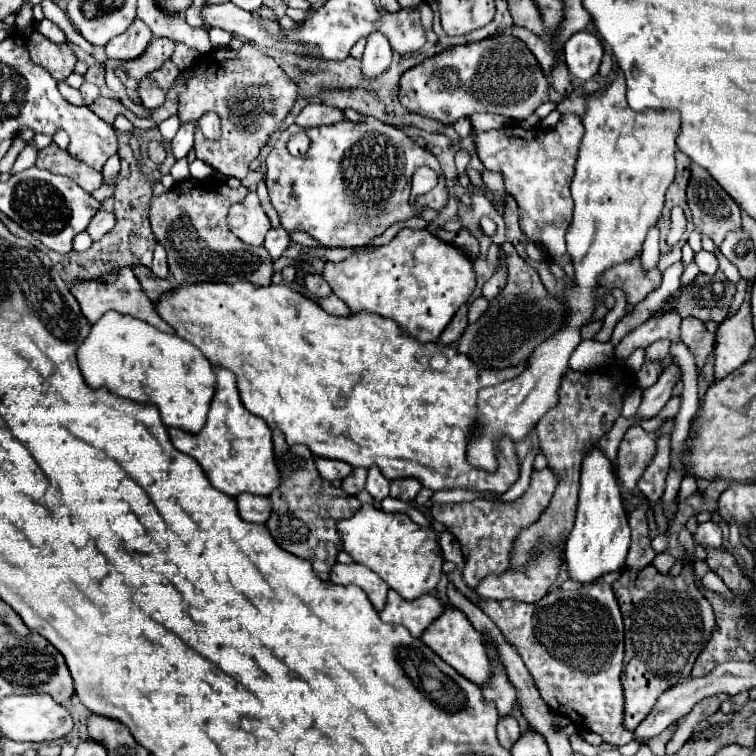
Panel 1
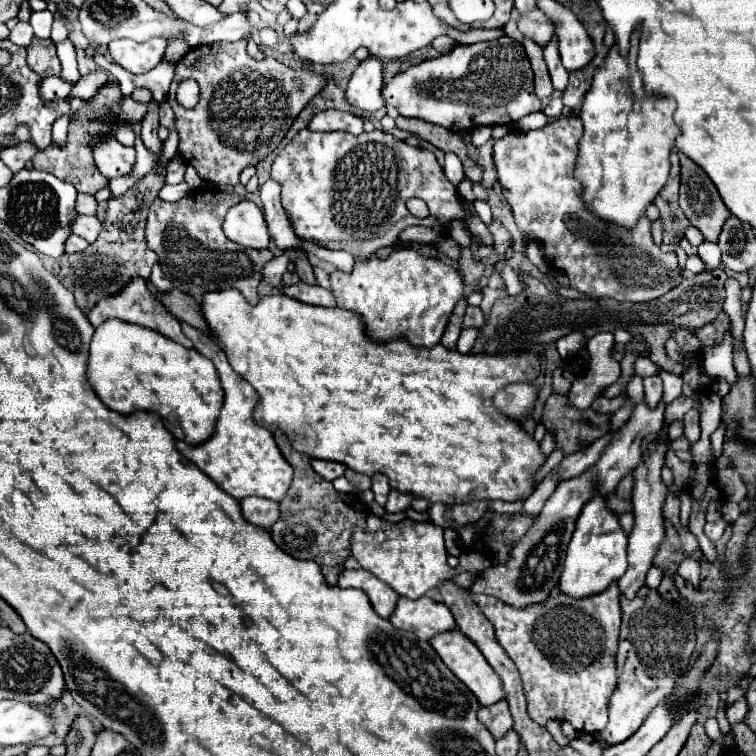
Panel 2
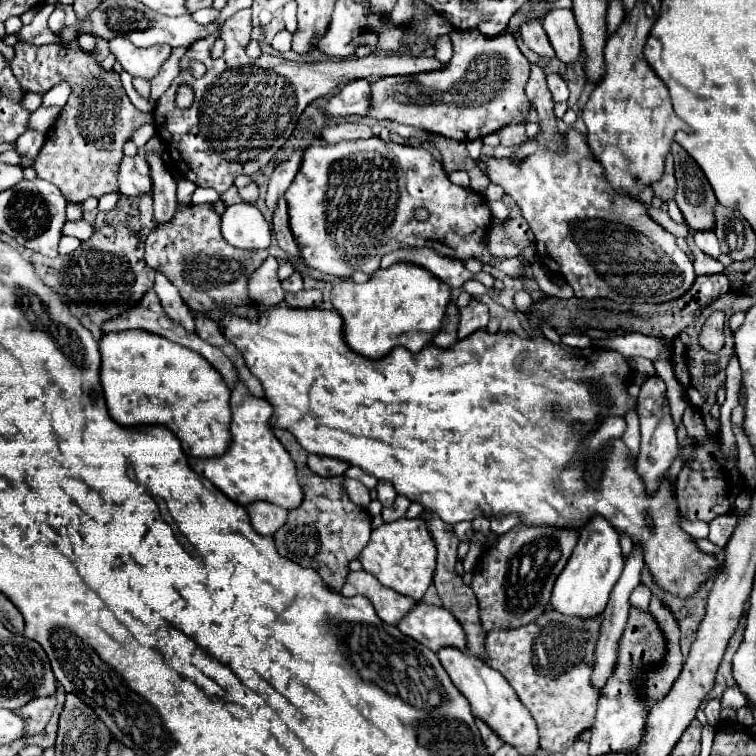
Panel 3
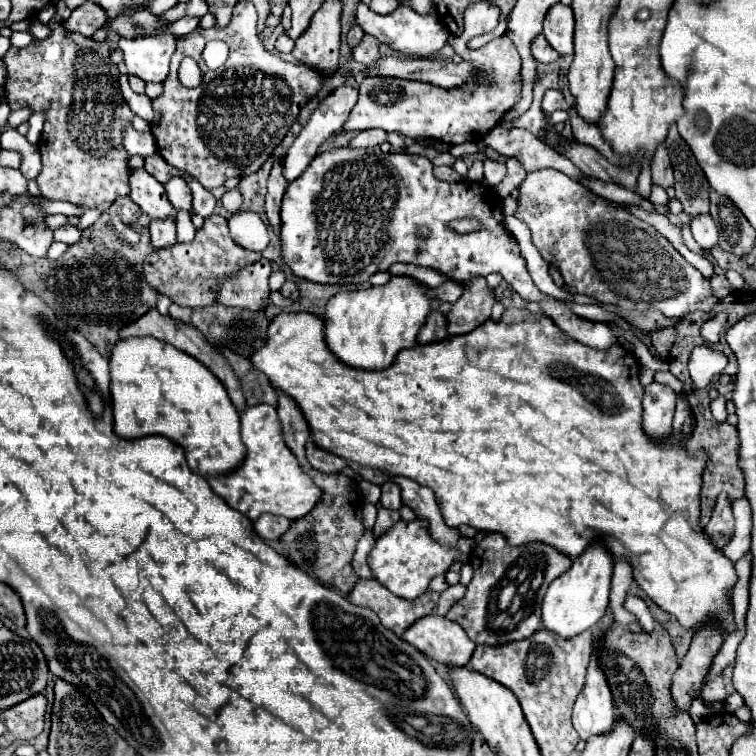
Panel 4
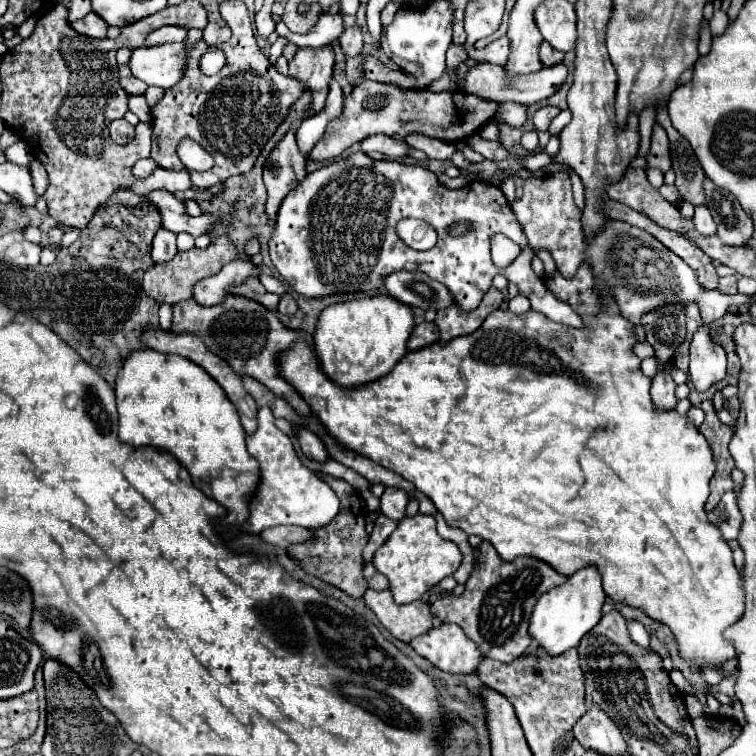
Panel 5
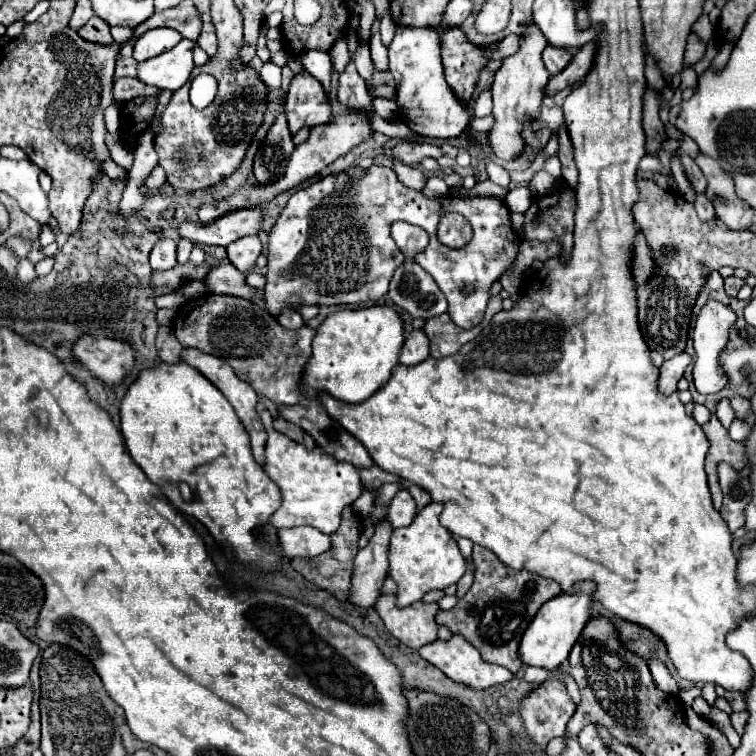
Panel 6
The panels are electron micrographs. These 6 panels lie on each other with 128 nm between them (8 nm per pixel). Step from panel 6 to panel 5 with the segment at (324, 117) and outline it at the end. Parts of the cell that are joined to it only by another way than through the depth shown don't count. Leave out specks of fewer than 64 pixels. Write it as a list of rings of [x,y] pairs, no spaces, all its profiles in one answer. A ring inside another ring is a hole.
[[[332,44],[322,46],[322,48],[300,48],[288,64],[290,64],[288,74],[298,78],[304,84],[304,88],[314,94],[306,116],[320,112],[324,108],[332,72],[334,72]]]

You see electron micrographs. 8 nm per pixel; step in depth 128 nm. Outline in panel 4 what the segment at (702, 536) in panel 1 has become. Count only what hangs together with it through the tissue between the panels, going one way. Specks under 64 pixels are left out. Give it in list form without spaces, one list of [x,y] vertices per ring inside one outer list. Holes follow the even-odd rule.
[[[722,494],[716,502],[716,508],[712,512],[712,518],[706,526],[706,534],[712,540],[712,544],[716,548],[724,548],[732,536],[734,536],[734,516],[732,516],[732,504],[728,502],[728,498]]]

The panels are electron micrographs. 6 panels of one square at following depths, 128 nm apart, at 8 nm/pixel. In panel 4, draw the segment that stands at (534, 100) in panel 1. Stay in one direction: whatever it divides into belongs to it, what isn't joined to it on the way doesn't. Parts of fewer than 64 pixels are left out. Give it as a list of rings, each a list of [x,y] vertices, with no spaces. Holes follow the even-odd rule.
[[[488,2],[470,4],[464,12],[464,32],[460,36],[450,36],[448,44],[460,54],[464,60],[476,64],[476,68],[484,68],[488,76],[492,76],[492,88],[476,88],[476,84],[464,84],[464,88],[436,88],[428,82],[416,80],[400,80],[400,78],[364,78],[358,86],[360,98],[346,120],[346,130],[366,130],[366,128],[382,128],[386,132],[402,132],[408,138],[436,138],[446,144],[462,144],[472,142],[476,138],[486,136],[502,116],[520,100],[520,54],[516,46],[508,38],[496,38],[490,44],[470,50],[468,40],[478,36],[478,10],[496,10],[496,6]]]

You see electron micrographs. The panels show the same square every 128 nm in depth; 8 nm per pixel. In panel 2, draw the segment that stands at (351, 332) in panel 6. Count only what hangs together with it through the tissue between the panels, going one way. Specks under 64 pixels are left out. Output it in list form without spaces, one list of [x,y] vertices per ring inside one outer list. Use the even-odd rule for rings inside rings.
[[[394,248],[388,258],[378,258],[376,254],[372,254],[366,260],[356,260],[352,272],[342,272],[342,270],[332,272],[330,284],[338,308],[360,312],[370,336],[374,336],[376,340],[392,340],[404,336],[408,338],[410,344],[426,348],[440,342],[456,302],[464,298],[464,280],[460,272],[454,266],[450,266],[446,260],[424,256],[414,248]]]

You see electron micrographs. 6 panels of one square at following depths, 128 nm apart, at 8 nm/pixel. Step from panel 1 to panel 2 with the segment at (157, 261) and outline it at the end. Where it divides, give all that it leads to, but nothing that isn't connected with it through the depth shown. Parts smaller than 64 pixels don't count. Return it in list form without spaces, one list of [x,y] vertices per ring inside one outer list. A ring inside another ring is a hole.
[[[154,264],[154,268],[152,268],[152,274],[150,274],[150,282],[160,290],[160,292],[168,292],[170,288],[172,288],[172,284],[170,284],[170,280],[166,280],[166,276],[164,276],[164,272],[162,272],[162,268],[158,266],[158,264]]]

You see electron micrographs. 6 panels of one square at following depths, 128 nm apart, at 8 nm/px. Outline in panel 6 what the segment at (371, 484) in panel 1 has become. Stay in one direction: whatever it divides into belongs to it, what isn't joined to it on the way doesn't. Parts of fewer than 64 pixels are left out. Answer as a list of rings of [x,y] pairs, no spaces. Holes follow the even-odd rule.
[[[398,490],[396,496],[392,498],[390,506],[388,506],[388,512],[386,512],[386,520],[394,526],[394,528],[400,528],[400,526],[408,526],[416,516],[416,502],[414,498],[408,494],[408,490]]]

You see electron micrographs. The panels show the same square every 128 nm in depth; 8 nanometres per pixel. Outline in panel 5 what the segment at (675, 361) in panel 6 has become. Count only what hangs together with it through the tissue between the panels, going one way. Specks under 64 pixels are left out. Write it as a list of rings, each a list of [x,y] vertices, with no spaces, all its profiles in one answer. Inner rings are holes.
[[[656,374],[656,378],[652,380],[652,404],[656,410],[674,410],[676,406],[676,396],[674,396],[674,380],[666,374]]]

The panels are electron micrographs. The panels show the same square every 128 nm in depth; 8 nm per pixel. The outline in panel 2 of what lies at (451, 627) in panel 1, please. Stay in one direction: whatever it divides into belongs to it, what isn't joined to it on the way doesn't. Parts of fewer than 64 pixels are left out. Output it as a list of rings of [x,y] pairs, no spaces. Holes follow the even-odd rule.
[[[448,630],[448,632],[440,632],[436,634],[430,644],[432,648],[438,652],[438,656],[442,658],[442,662],[476,694],[478,702],[480,704],[494,704],[498,700],[504,698],[504,690],[502,690],[502,684],[500,684],[500,678],[498,674],[490,668],[490,664],[484,660],[484,654],[470,644],[470,640],[466,640],[468,636],[464,636],[460,630]]]

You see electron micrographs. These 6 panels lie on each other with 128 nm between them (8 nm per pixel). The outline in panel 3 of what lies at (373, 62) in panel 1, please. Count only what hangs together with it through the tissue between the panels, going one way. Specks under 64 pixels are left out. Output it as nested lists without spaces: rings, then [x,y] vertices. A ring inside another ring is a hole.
[[[352,80],[342,88],[336,96],[326,106],[326,112],[330,116],[346,116],[346,114],[358,114],[366,116],[368,114],[368,104],[370,104],[370,80]]]

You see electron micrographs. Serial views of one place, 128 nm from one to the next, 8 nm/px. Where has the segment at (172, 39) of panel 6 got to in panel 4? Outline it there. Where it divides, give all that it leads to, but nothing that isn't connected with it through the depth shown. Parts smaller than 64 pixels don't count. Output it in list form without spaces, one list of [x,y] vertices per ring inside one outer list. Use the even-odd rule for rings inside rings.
[[[186,16],[186,18],[180,18],[176,22],[172,22],[172,34],[174,36],[180,36],[180,34],[188,34],[188,32],[194,32],[200,24],[200,18],[196,16]]]

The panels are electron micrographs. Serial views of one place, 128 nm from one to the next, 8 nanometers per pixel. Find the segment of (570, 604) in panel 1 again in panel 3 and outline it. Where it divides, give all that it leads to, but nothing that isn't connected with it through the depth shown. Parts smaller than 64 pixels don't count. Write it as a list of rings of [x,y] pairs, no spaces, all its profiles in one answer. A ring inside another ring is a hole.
[[[604,614],[594,616],[592,620],[580,620],[576,616],[558,616],[562,618],[562,622],[558,624],[554,620],[544,626],[540,626],[538,622],[532,622],[532,624],[526,624],[524,628],[490,632],[490,636],[486,638],[486,658],[484,658],[486,664],[502,672],[504,678],[510,682],[510,686],[516,690],[520,702],[528,708],[528,712],[536,720],[538,734],[540,734],[540,748],[546,752],[566,750],[580,736],[580,732],[590,730],[596,720],[596,704],[598,704],[600,692],[592,688],[590,676],[592,676],[592,660],[596,660],[596,636],[600,634],[600,620],[604,620],[602,616]],[[548,652],[556,652],[556,656],[560,658],[552,660]],[[552,662],[554,662],[554,668],[548,670],[548,674],[544,674],[546,668],[552,666]]]

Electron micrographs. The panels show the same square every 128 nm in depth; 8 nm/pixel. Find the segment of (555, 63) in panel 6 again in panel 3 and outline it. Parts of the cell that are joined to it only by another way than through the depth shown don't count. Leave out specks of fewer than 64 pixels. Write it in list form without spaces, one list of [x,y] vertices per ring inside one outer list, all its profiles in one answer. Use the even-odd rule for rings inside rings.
[[[530,20],[526,24],[520,26],[520,36],[524,40],[524,44],[534,50],[540,56],[554,56],[552,46],[548,44],[548,36],[542,28],[542,20]]]

